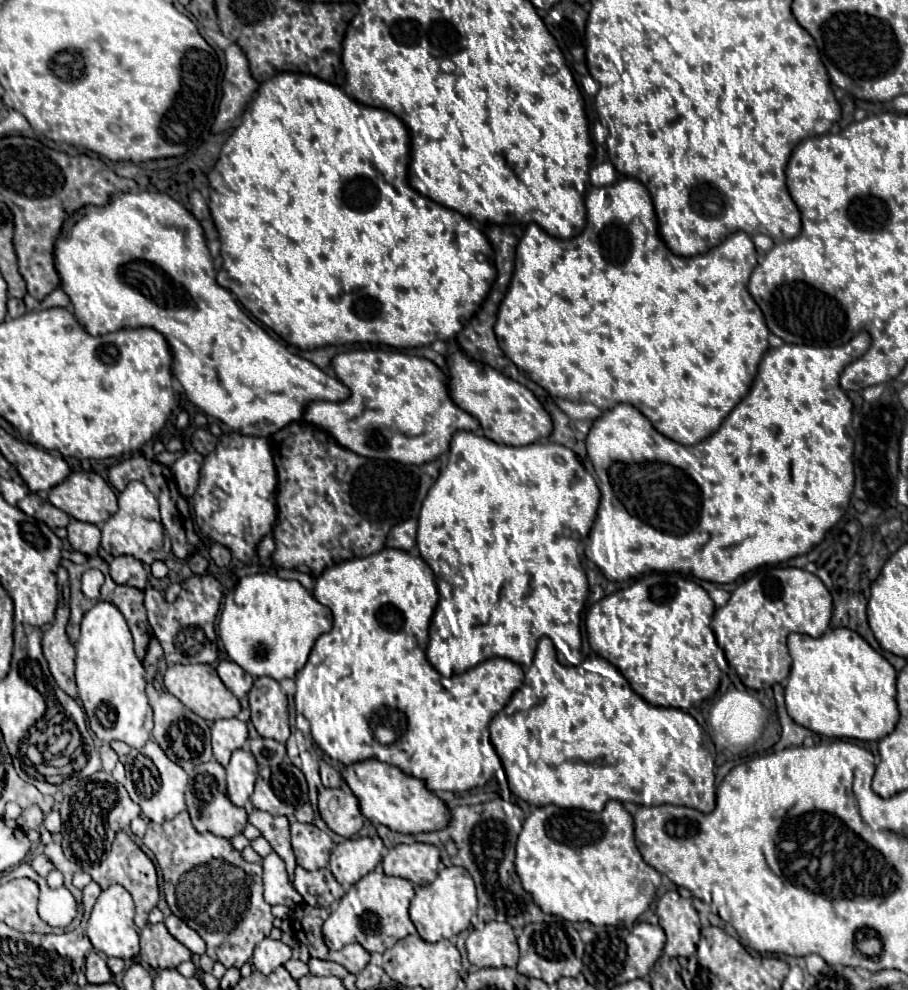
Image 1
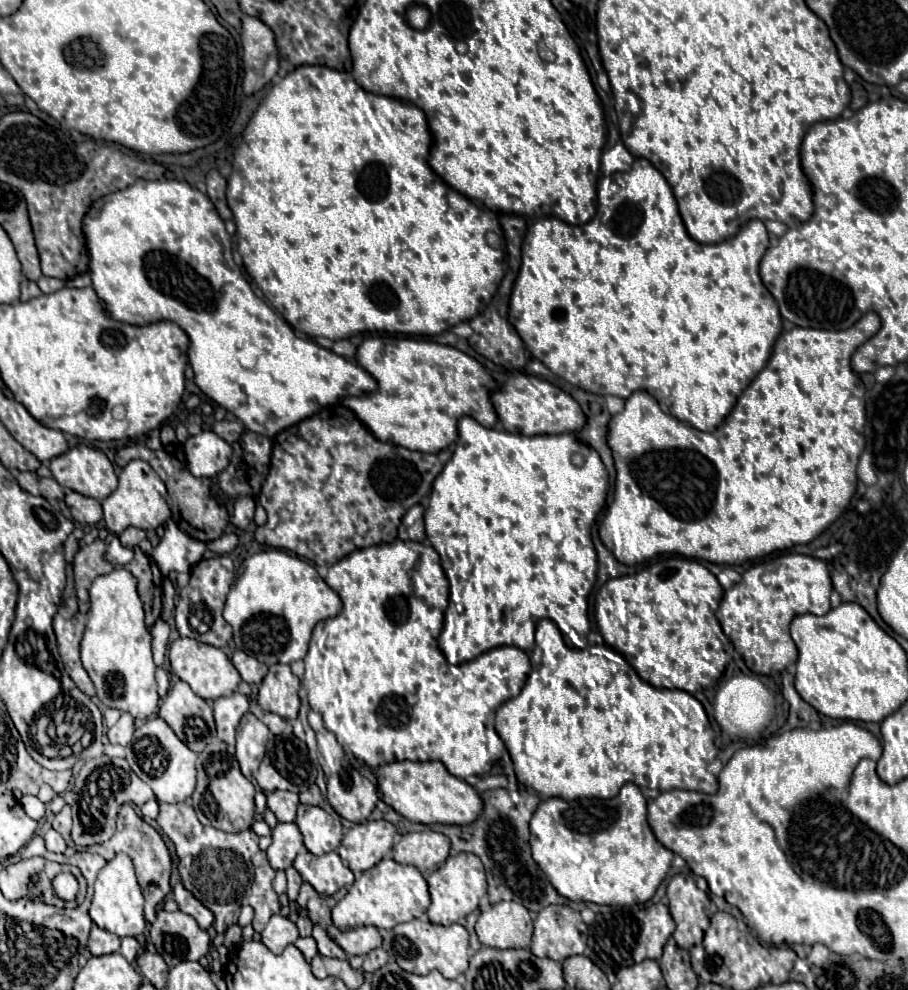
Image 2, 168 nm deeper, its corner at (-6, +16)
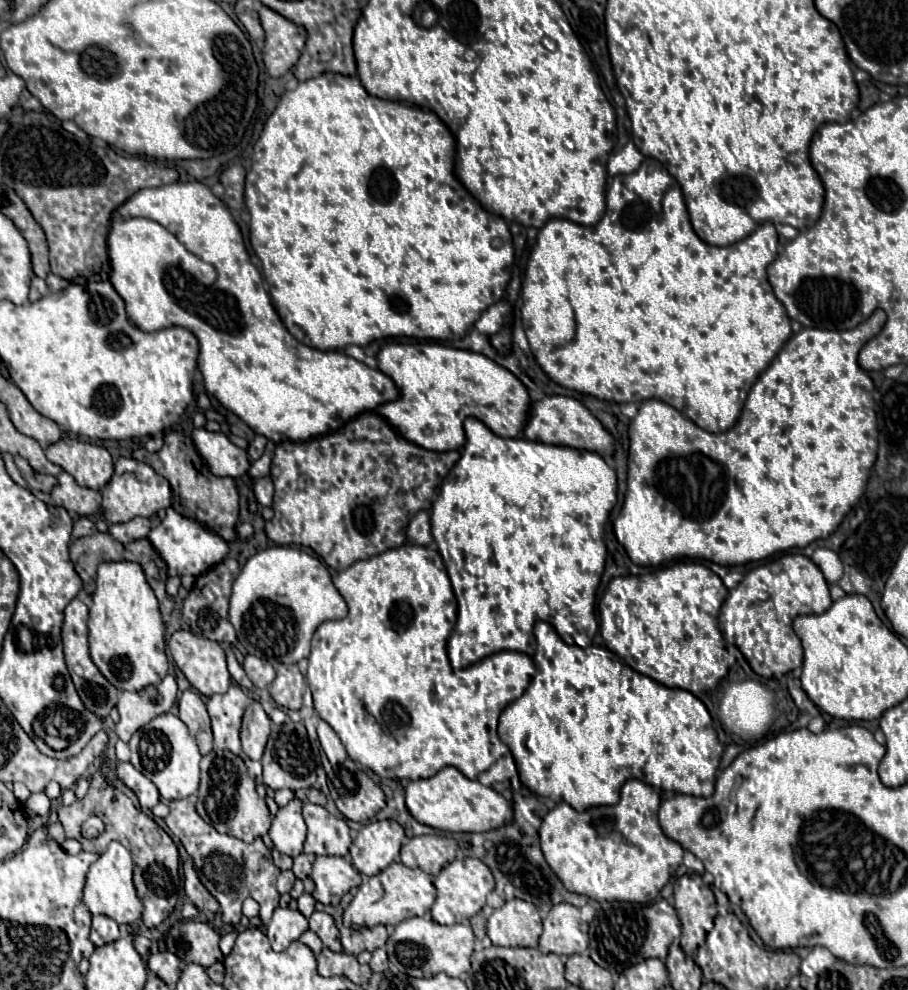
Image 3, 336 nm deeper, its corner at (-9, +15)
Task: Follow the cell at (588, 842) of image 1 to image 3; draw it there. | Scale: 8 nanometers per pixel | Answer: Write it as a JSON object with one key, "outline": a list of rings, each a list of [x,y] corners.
{"outline":[[[630,779],[624,783],[620,801],[616,805],[600,805],[576,811],[568,803],[558,803],[554,809],[546,813],[538,831],[544,859],[550,865],[550,869],[558,875],[558,879],[564,883],[564,887],[572,893],[586,895],[594,901],[650,903],[658,897],[662,887],[676,873],[684,855],[684,849],[662,833],[658,825],[658,807],[658,793],[638,779]]]}

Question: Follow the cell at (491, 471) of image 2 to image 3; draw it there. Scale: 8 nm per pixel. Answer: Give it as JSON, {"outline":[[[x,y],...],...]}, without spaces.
{"outline":[[[468,417],[464,421],[464,431],[466,431],[466,445],[464,453],[454,465],[454,469],[448,473],[446,481],[442,483],[438,497],[432,505],[432,537],[438,543],[438,551],[444,557],[444,565],[448,569],[450,579],[456,583],[456,589],[460,587],[462,593],[466,593],[466,611],[462,605],[458,605],[458,619],[452,629],[452,637],[448,641],[448,659],[452,667],[462,669],[468,667],[492,653],[512,649],[520,651],[526,655],[532,655],[532,645],[534,645],[534,635],[532,627],[536,621],[546,621],[554,625],[558,635],[578,647],[586,648],[592,643],[594,629],[598,631],[598,619],[596,619],[596,587],[600,583],[602,571],[604,571],[606,557],[608,555],[604,540],[604,526],[609,520],[612,507],[616,505],[616,473],[606,465],[606,461],[594,453],[594,451],[584,451],[584,449],[572,449],[572,447],[562,447],[562,445],[546,445],[538,441],[526,441],[522,437],[514,439],[504,439],[492,433],[482,421]]]}

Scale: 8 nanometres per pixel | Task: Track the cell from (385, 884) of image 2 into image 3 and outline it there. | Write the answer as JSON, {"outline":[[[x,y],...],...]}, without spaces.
{"outline":[[[390,863],[380,873],[368,877],[356,891],[354,899],[344,911],[346,927],[374,927],[374,925],[398,925],[410,917],[424,917],[436,897],[432,877],[422,869],[410,869],[402,863]]]}

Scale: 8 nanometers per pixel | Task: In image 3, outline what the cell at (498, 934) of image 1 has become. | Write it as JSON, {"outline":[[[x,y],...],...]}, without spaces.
{"outline":[[[514,899],[488,917],[486,933],[500,947],[536,947],[542,933],[542,919],[534,905]]]}

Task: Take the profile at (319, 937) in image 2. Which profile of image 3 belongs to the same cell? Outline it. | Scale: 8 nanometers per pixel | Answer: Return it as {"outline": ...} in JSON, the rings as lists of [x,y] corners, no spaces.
{"outline":[[[314,911],[314,915],[310,917],[310,929],[322,939],[322,943],[330,951],[342,951],[342,943],[340,943],[340,937],[338,937],[338,929],[334,925],[334,919],[328,913]]]}

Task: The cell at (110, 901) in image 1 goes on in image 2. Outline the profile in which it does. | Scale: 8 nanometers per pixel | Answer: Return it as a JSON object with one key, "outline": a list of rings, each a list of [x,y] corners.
{"outline":[[[117,854],[113,860],[105,864],[105,868],[99,870],[95,880],[95,894],[89,908],[91,920],[105,930],[115,932],[117,936],[139,936],[145,928],[143,918],[143,894],[135,880],[135,870],[131,864],[131,858],[127,854]]]}

